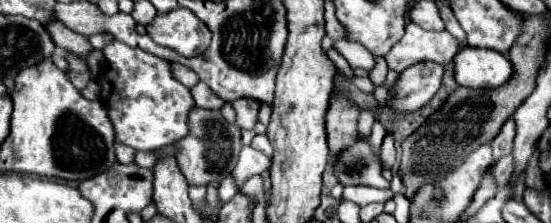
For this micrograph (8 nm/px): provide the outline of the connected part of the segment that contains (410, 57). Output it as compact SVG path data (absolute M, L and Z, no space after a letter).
M408 22L406 34L398 44L392 46L390 54L386 54L389 69L402 72L414 62L432 60L438 64L448 64L456 56L458 44L450 38L448 32L428 32L422 26Z

